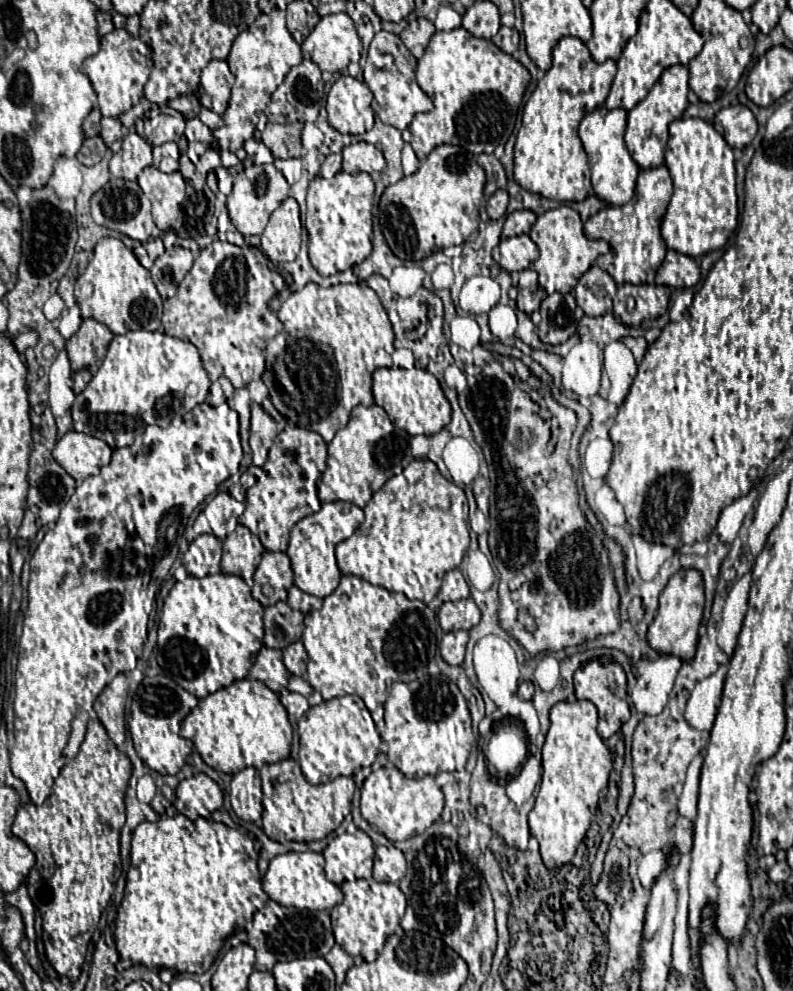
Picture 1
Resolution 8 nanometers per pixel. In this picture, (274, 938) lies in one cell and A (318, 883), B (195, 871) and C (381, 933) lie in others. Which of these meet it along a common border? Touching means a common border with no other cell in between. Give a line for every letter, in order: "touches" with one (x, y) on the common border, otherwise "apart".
A: touches (298, 908)
B: touches (259, 910)
C: touches (332, 932)

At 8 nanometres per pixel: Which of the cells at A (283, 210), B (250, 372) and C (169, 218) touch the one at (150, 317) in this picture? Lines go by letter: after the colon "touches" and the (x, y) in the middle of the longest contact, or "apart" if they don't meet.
A: apart
B: touches (162, 314)
C: apart

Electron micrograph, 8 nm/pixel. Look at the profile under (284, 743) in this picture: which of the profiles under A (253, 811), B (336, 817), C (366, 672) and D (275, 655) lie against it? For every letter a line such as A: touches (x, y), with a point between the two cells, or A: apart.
A: touches (244, 768)
B: touches (274, 762)
C: apart
D: touches (264, 684)

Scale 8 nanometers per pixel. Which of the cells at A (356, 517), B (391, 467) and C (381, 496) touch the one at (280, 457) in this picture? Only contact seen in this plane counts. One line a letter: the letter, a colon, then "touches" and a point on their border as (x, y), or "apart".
A: touches (299, 520)
B: touches (320, 474)
C: apart

